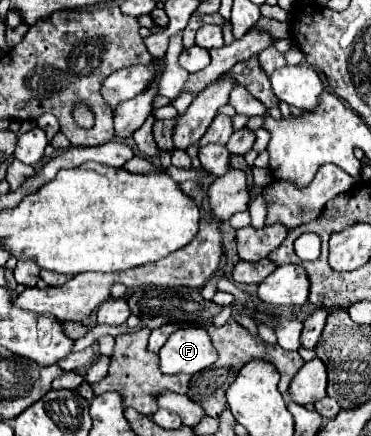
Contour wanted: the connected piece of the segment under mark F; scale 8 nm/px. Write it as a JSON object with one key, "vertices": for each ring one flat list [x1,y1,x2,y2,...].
{"vertices":[[180,328,160,348,160,370,166,376,196,374,218,360,218,352,204,328]]}

